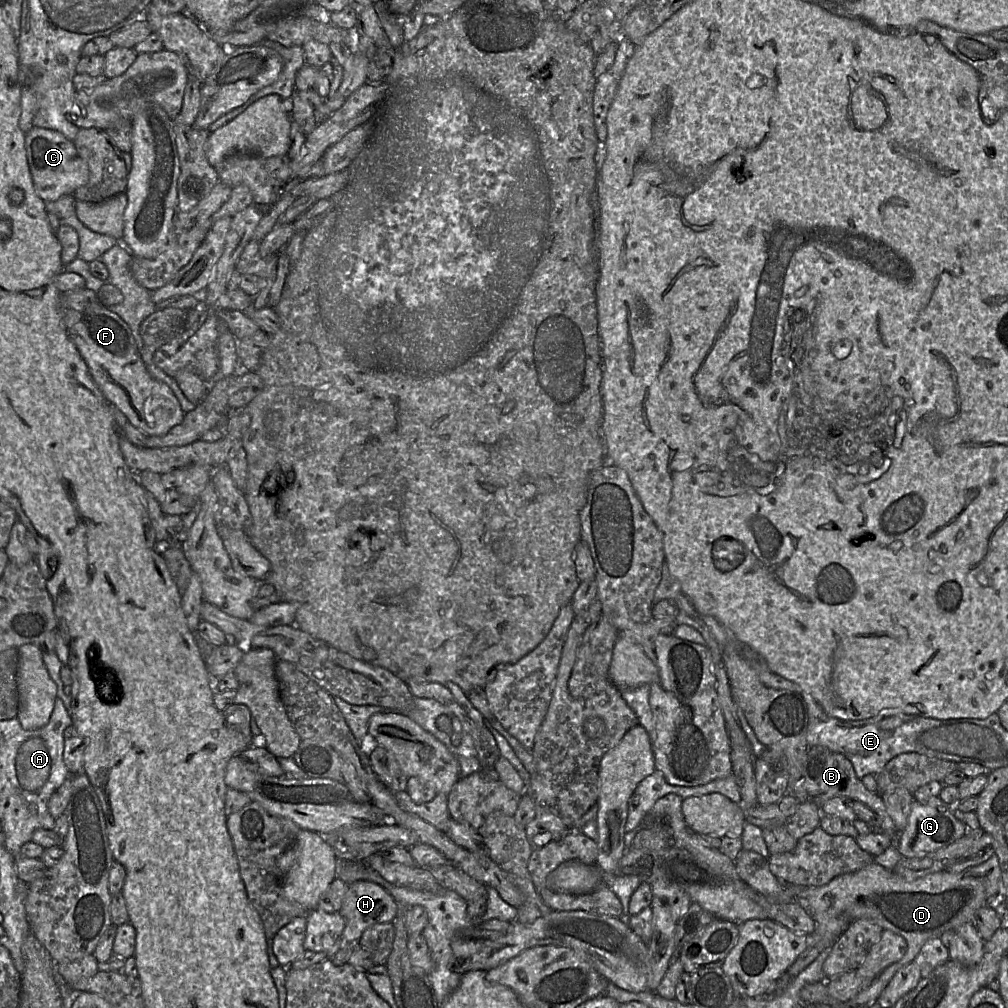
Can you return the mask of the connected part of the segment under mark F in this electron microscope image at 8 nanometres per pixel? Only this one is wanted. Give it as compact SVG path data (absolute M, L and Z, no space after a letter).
M84 288L63 293L63 320L69 337L85 360L90 374L109 403L115 405L128 421L147 436L166 435L184 420L185 413L171 388L149 373L136 345L130 327L98 299L97 294Z

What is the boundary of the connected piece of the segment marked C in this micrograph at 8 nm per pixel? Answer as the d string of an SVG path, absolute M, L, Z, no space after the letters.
M33 126L26 134L27 161L37 195L45 202L56 201L62 196L73 195L89 180L89 168L80 157L73 141L62 133Z

